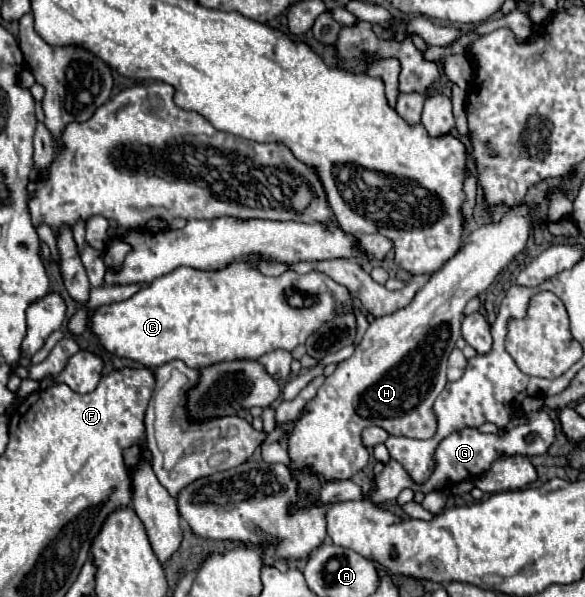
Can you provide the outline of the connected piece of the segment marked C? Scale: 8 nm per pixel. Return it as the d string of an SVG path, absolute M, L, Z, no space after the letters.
M231 263L221 271L179 267L163 277L157 277L125 301L99 307L91 317L91 333L97 335L101 345L119 359L131 359L149 369L157 369L179 359L187 367L199 369L219 361L259 359L275 349L293 351L339 311L353 311L351 295L343 285L319 271L311 271L307 275L287 271L281 277L267 277L249 263Z

